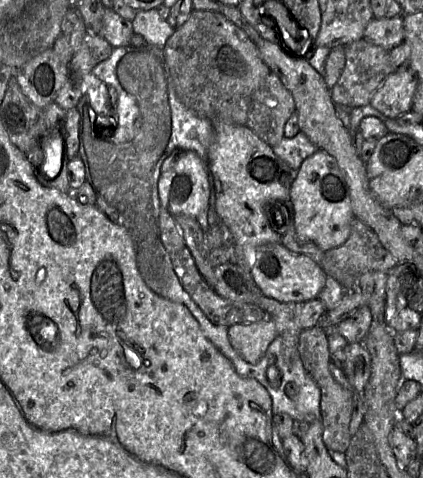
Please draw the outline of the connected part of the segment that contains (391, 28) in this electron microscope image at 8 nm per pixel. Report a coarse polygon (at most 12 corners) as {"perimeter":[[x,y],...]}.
{"perimeter":[[403,16],[373,18],[363,39],[386,50],[404,41]]}

